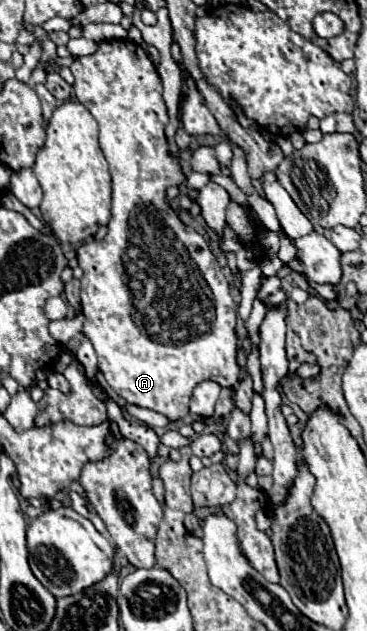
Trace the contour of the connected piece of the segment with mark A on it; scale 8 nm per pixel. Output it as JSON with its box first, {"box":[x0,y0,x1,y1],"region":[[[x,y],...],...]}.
{"box":[69,38,241,422],"region":[[[127,38],[99,40],[95,54],[75,58],[69,68],[75,76],[73,90],[75,90],[77,100],[93,114],[93,118],[99,124],[99,144],[101,144],[101,150],[103,150],[103,154],[109,162],[109,170],[111,170],[111,176],[113,176],[113,204],[111,204],[111,220],[107,224],[109,232],[107,232],[103,242],[85,242],[77,250],[79,266],[83,270],[83,276],[81,276],[81,312],[85,316],[83,332],[91,340],[91,344],[97,352],[97,358],[99,358],[97,366],[103,372],[107,384],[121,398],[125,398],[129,404],[161,412],[173,422],[183,420],[183,418],[189,416],[191,392],[199,382],[211,380],[211,382],[217,382],[219,386],[225,386],[225,388],[235,388],[237,382],[241,382],[241,366],[237,364],[237,336],[235,336],[235,314],[237,314],[237,310],[235,310],[235,302],[233,302],[231,292],[229,292],[229,282],[225,280],[225,276],[223,276],[223,272],[221,272],[221,268],[219,268],[219,264],[217,264],[217,260],[215,260],[215,256],[209,248],[209,242],[199,232],[195,232],[195,228],[185,226],[179,220],[177,212],[165,200],[165,190],[169,186],[181,186],[185,182],[185,176],[181,172],[179,160],[173,158],[167,150],[167,140],[165,140],[163,130],[165,130],[165,124],[169,122],[169,116],[167,116],[167,108],[165,108],[163,96],[161,96],[163,94],[163,84],[161,84],[161,78],[157,74],[155,64],[149,58],[149,54],[139,44],[135,44]]]}

